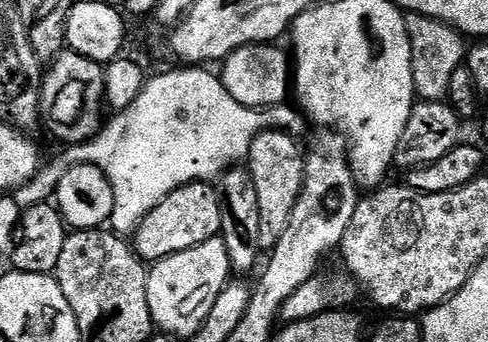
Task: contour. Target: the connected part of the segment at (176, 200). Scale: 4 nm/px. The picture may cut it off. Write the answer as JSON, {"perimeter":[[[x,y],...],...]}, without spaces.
{"perimeter":[[[191,182],[165,196],[165,200],[161,200],[161,204],[157,204],[145,220],[141,220],[133,235],[133,249],[144,263],[154,264],[197,244],[205,244],[205,240],[218,238],[220,228],[221,200],[218,189],[211,182]]]}

